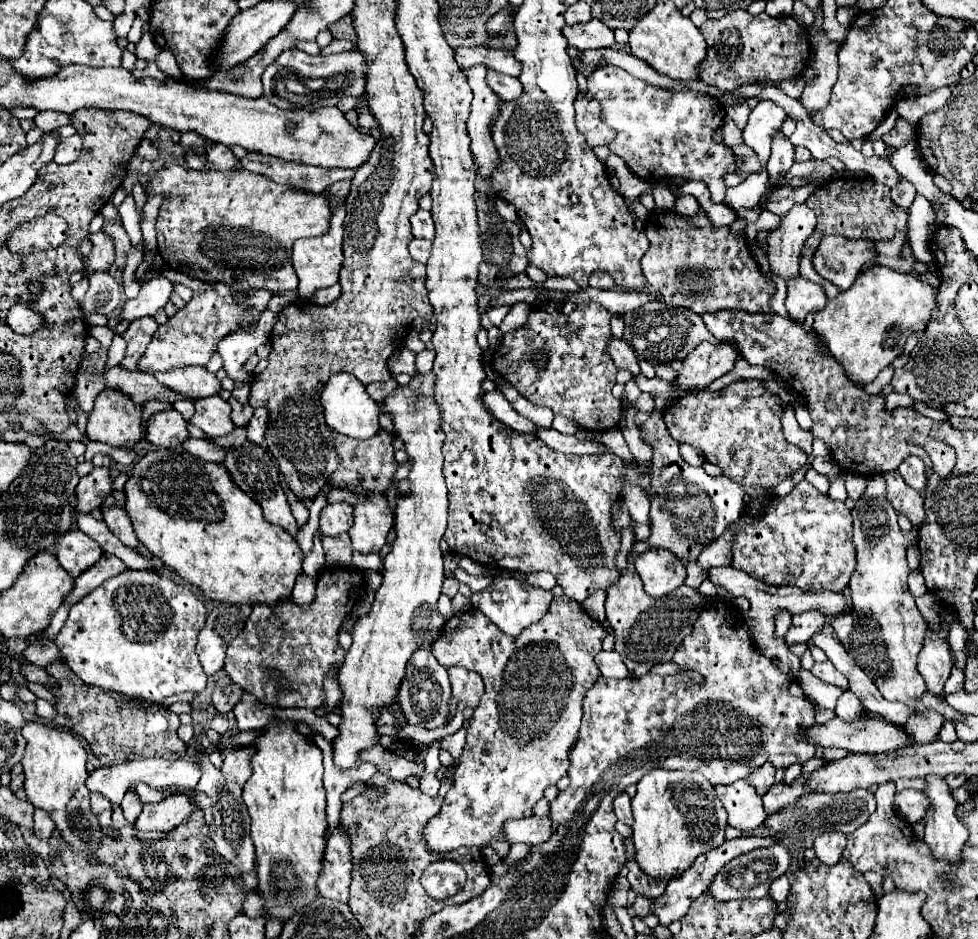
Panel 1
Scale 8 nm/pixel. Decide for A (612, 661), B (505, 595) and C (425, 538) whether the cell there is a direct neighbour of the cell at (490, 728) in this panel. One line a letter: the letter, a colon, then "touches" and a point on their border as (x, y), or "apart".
A: touches (596, 663)
B: touches (503, 631)
C: touches (440, 634)

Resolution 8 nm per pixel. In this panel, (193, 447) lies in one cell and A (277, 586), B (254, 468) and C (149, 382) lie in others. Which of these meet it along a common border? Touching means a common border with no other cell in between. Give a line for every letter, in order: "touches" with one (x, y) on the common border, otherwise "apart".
A: touches (197, 456)
B: touches (224, 455)
C: apart

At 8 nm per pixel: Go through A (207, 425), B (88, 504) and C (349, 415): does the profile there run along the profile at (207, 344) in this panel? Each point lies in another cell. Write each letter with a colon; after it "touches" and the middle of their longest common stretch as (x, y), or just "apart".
A: apart
B: apart
C: apart

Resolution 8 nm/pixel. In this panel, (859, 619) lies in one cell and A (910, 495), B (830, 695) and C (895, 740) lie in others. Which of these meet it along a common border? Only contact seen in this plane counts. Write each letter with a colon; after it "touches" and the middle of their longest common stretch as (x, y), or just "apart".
A: touches (885, 493)
B: apart
C: touches (908, 735)

